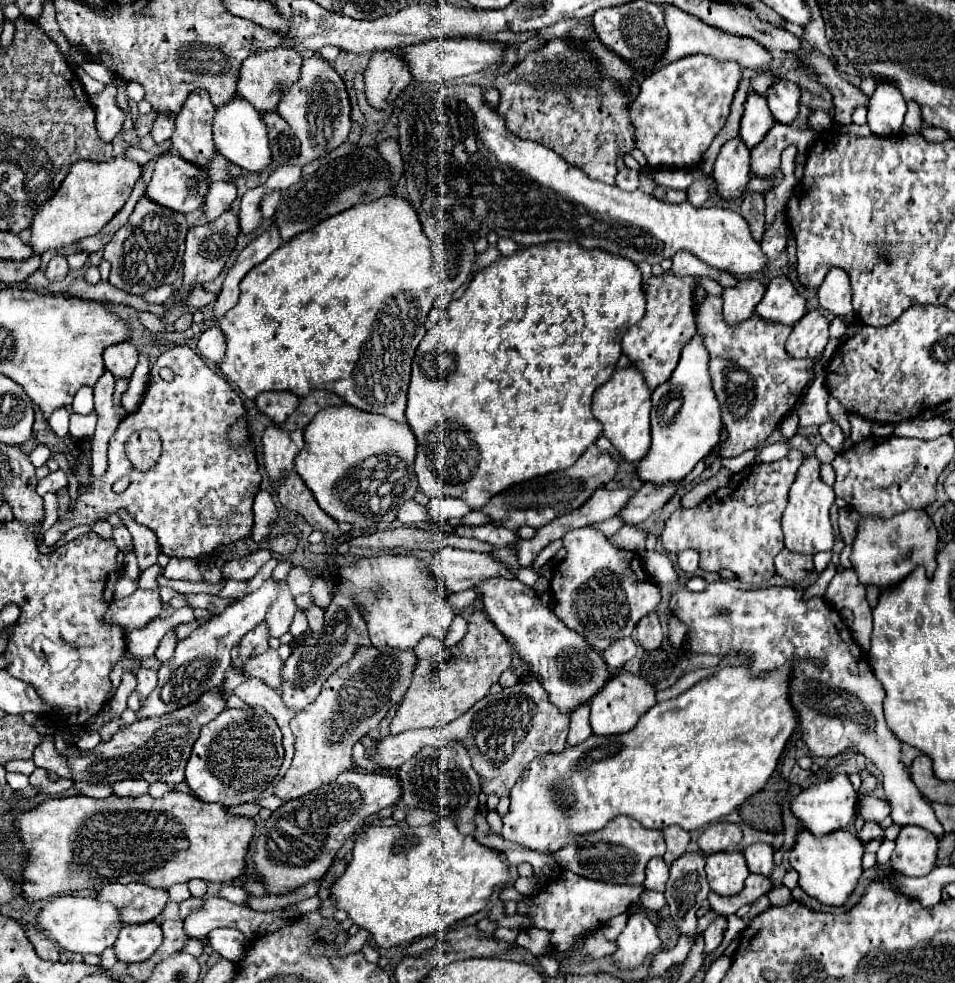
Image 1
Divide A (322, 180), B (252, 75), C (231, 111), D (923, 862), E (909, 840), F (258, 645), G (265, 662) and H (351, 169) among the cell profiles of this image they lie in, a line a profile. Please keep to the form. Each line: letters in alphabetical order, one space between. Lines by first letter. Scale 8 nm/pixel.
A H
B
C
D E
F
G

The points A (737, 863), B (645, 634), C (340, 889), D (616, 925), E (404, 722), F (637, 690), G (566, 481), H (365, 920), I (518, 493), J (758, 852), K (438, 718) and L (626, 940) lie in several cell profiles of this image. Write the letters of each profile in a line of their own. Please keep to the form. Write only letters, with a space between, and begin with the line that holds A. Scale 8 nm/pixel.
A
B
C H
D
E K
F
G I
J
L

